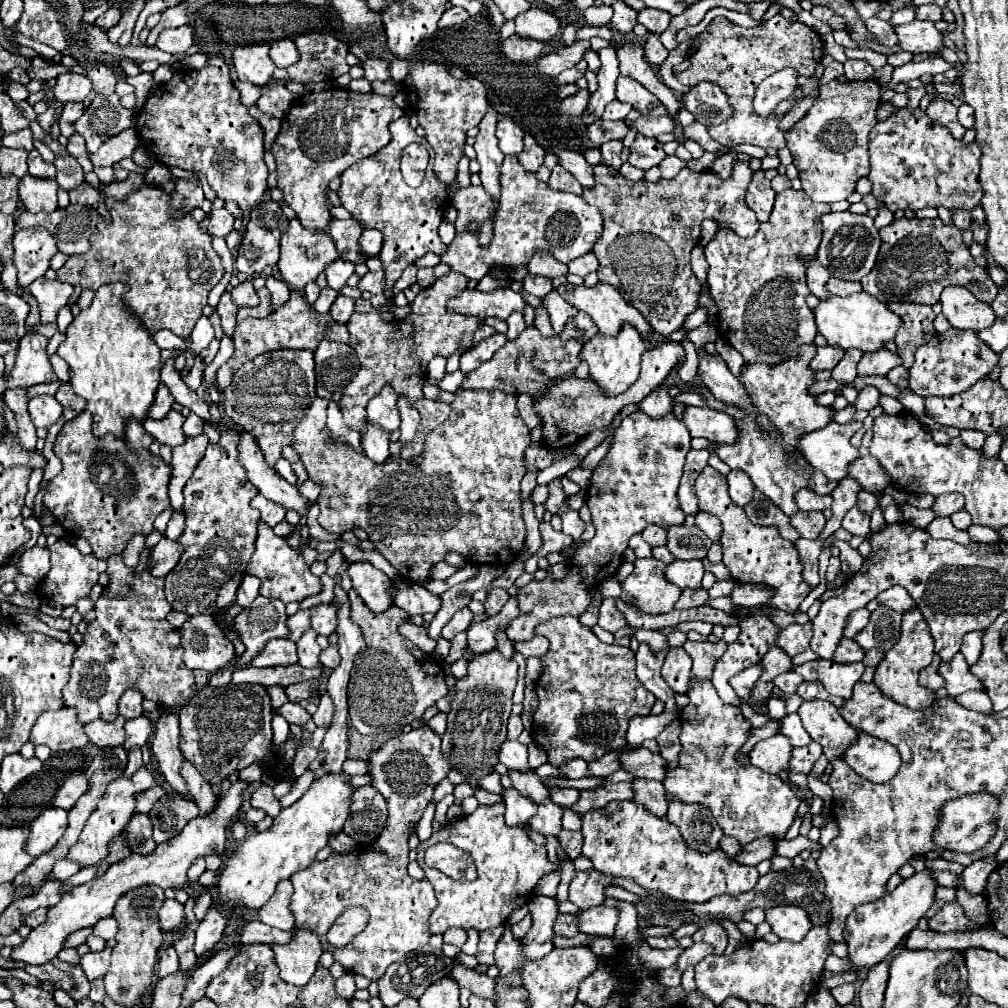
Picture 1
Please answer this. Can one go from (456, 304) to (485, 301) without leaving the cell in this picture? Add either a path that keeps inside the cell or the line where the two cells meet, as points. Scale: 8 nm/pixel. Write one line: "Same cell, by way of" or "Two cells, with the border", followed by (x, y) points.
Same cell, by way of (471, 305)

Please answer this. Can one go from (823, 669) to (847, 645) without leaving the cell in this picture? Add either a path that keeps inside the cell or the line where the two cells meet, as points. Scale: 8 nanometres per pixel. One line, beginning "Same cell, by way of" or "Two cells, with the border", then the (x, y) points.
Two cells, with the border (833, 659), (839, 663), (852, 663), (862, 661)

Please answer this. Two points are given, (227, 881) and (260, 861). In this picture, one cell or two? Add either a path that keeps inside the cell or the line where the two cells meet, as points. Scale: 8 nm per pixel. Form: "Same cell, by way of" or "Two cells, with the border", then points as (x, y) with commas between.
Same cell, by way of (245, 876)

